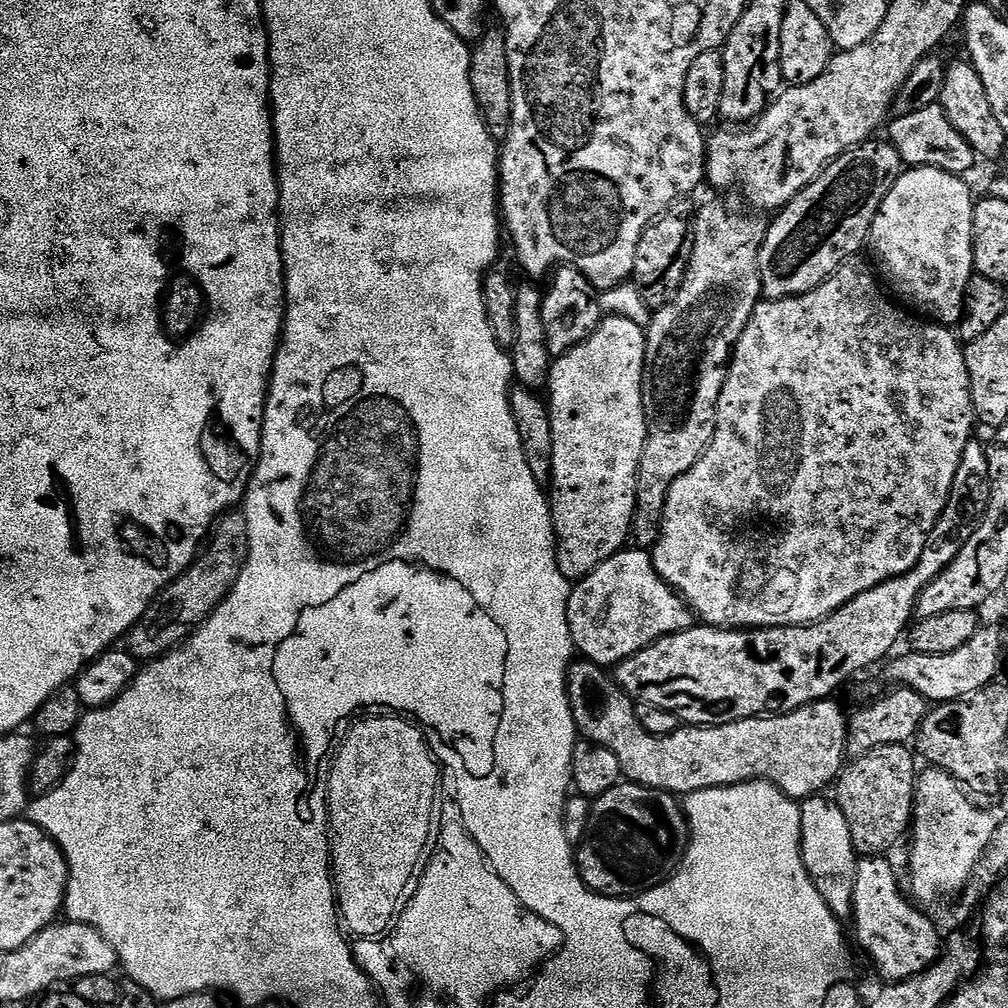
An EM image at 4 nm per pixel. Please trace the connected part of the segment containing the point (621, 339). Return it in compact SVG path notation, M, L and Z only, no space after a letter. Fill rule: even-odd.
M605 315L586 342L574 346L565 356L555 357L548 374L546 403L550 430L554 430L550 485L552 529L556 532L558 570L562 570L569 582L584 579L630 540L632 519L636 516L636 479L640 477L640 459L648 440L644 413L647 345L645 329L628 318Z

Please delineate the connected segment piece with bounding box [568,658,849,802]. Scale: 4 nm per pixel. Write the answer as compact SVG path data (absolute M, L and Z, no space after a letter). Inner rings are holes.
M577 659L568 666L568 701L570 702L570 710L574 714L574 722L576 723L576 731L581 737L590 742L594 742L598 746L606 746L606 750L611 750L618 758L618 766L620 767L623 779L625 781L641 784L647 788L657 788L663 792L673 794L687 794L697 792L698 790L706 790L707 788L725 788L731 784L744 784L747 780L768 780L775 788L780 788L797 802L803 802L810 796L814 796L825 791L824 787L831 785L833 781L839 777L842 769L846 764L846 749L848 747L848 721L849 717L844 716L844 712L835 704L835 699L816 700L812 704L807 704L804 708L799 708L793 712L783 714L769 714L767 716L755 716L749 720L739 720L738 722L730 722L729 724L714 724L711 726L682 726L674 734L669 736L655 736L654 734L646 734L646 730L642 730L642 726L636 717L636 704L631 696L628 696L616 685L615 679L610 675L607 667L594 663L593 660Z

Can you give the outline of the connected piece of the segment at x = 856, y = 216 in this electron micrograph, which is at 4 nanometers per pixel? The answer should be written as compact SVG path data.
M873 138L851 148L832 161L820 177L786 205L768 225L768 233L760 251L760 281L764 284L763 295L769 300L791 300L812 292L819 284L826 284L839 268L845 267L848 260L861 247L868 243L874 218L880 213L886 194L898 182L906 165L896 147L887 139Z

